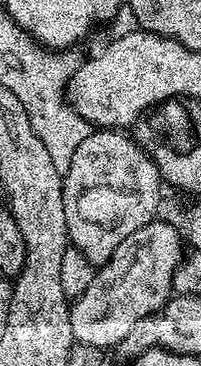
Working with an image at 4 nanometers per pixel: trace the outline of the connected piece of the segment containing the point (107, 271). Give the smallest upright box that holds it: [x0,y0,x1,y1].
[69,221,183,348]

